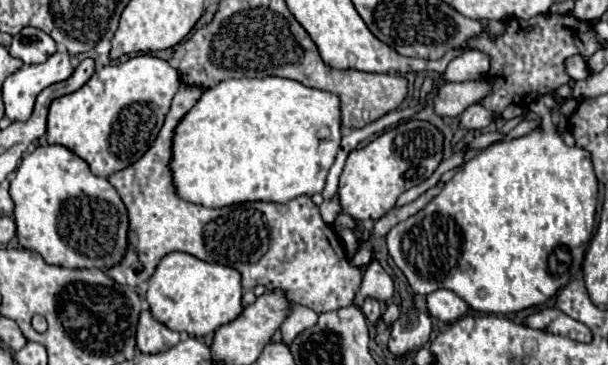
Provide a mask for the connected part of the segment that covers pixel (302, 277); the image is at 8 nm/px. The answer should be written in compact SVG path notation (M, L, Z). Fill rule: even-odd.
M182 84L146 156L108 178L128 210L130 232L122 264L108 268L106 274L118 284L136 288L154 274L166 254L178 250L204 262L238 270L244 290L252 290L256 284L264 284L268 290L282 288L294 304L308 306L318 314L350 306L362 274L358 268L350 266L344 246L332 226L320 218L318 206L310 196L298 196L286 204L242 202L226 208L204 208L178 198L168 166L172 134L180 118L198 102L202 92L204 90L198 86Z

